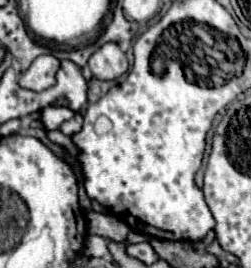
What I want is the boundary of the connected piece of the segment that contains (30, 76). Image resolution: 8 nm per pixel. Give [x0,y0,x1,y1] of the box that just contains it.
[19,55,59,91]

